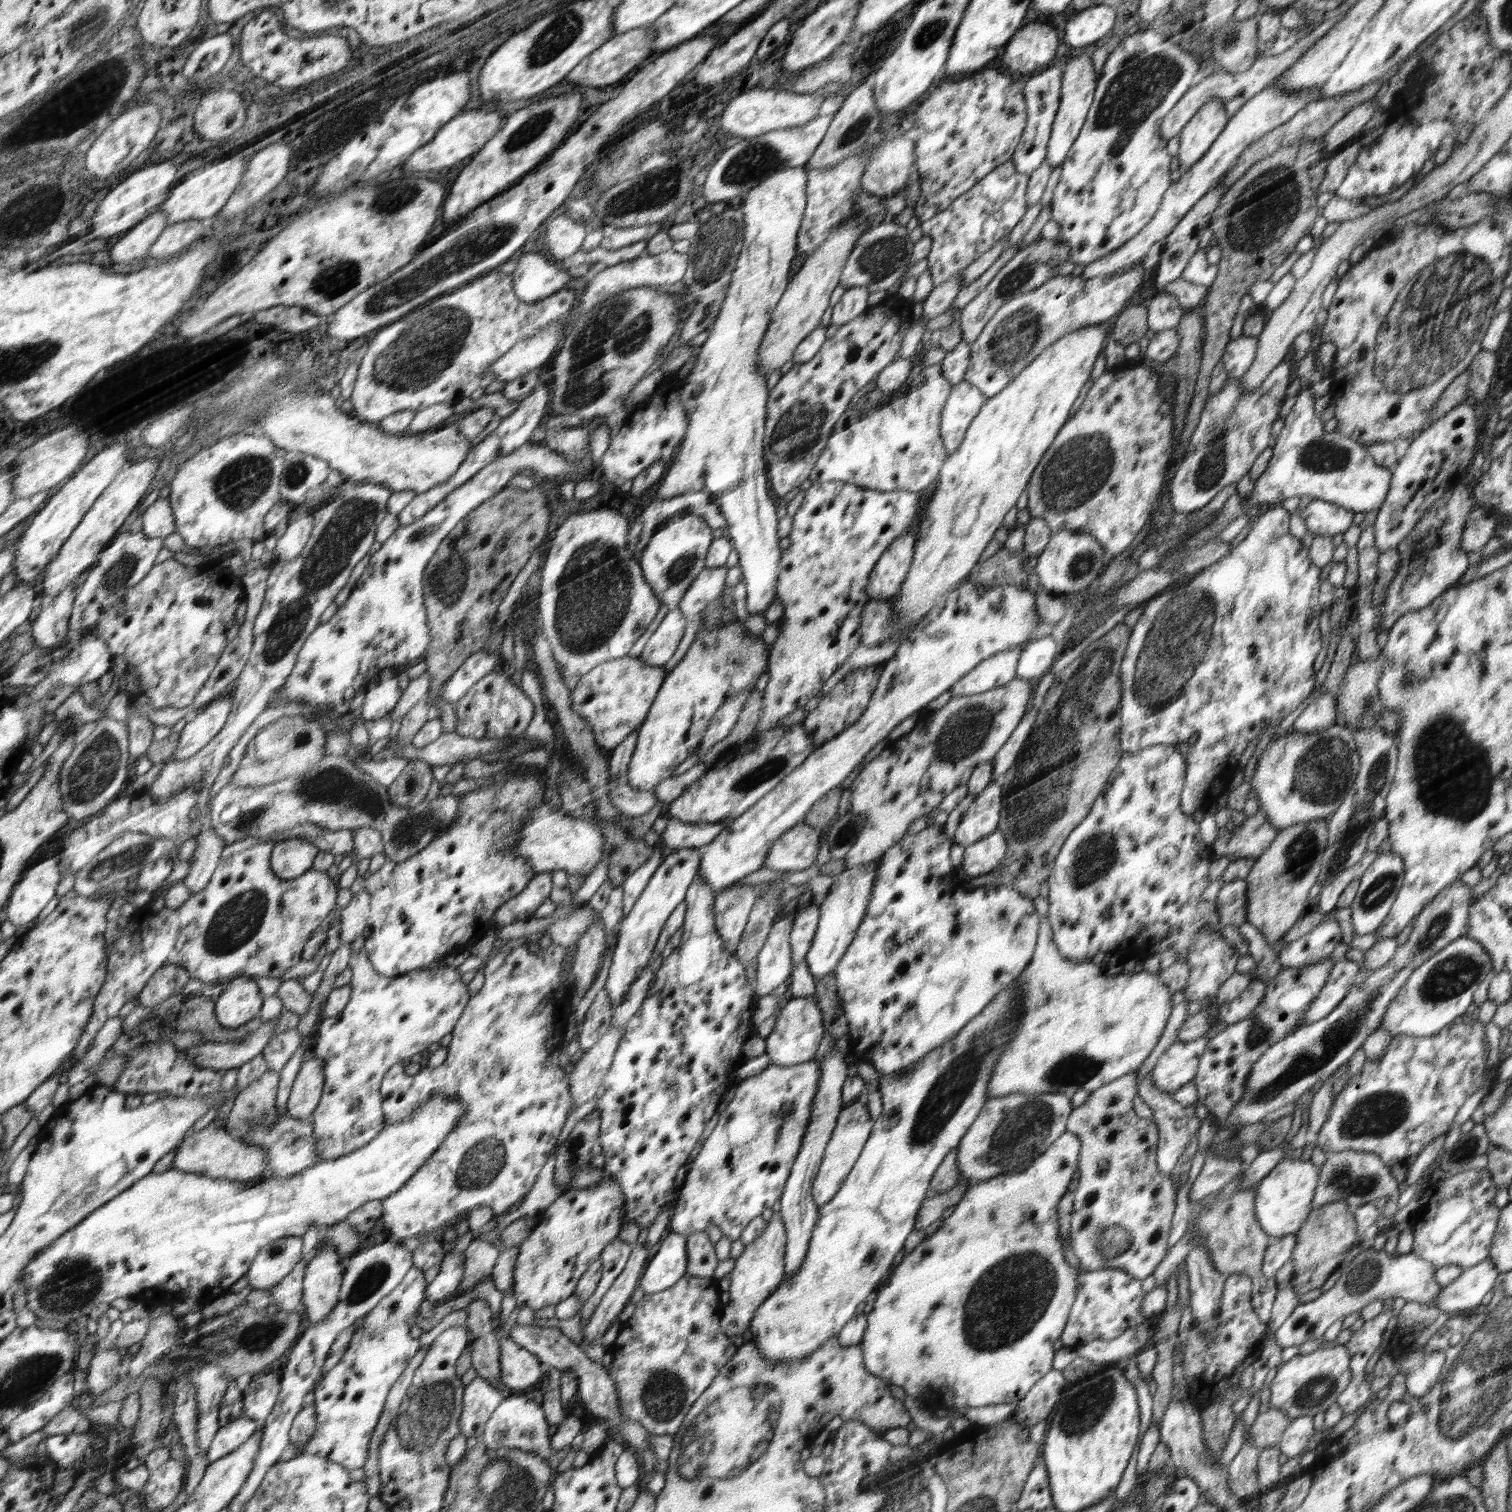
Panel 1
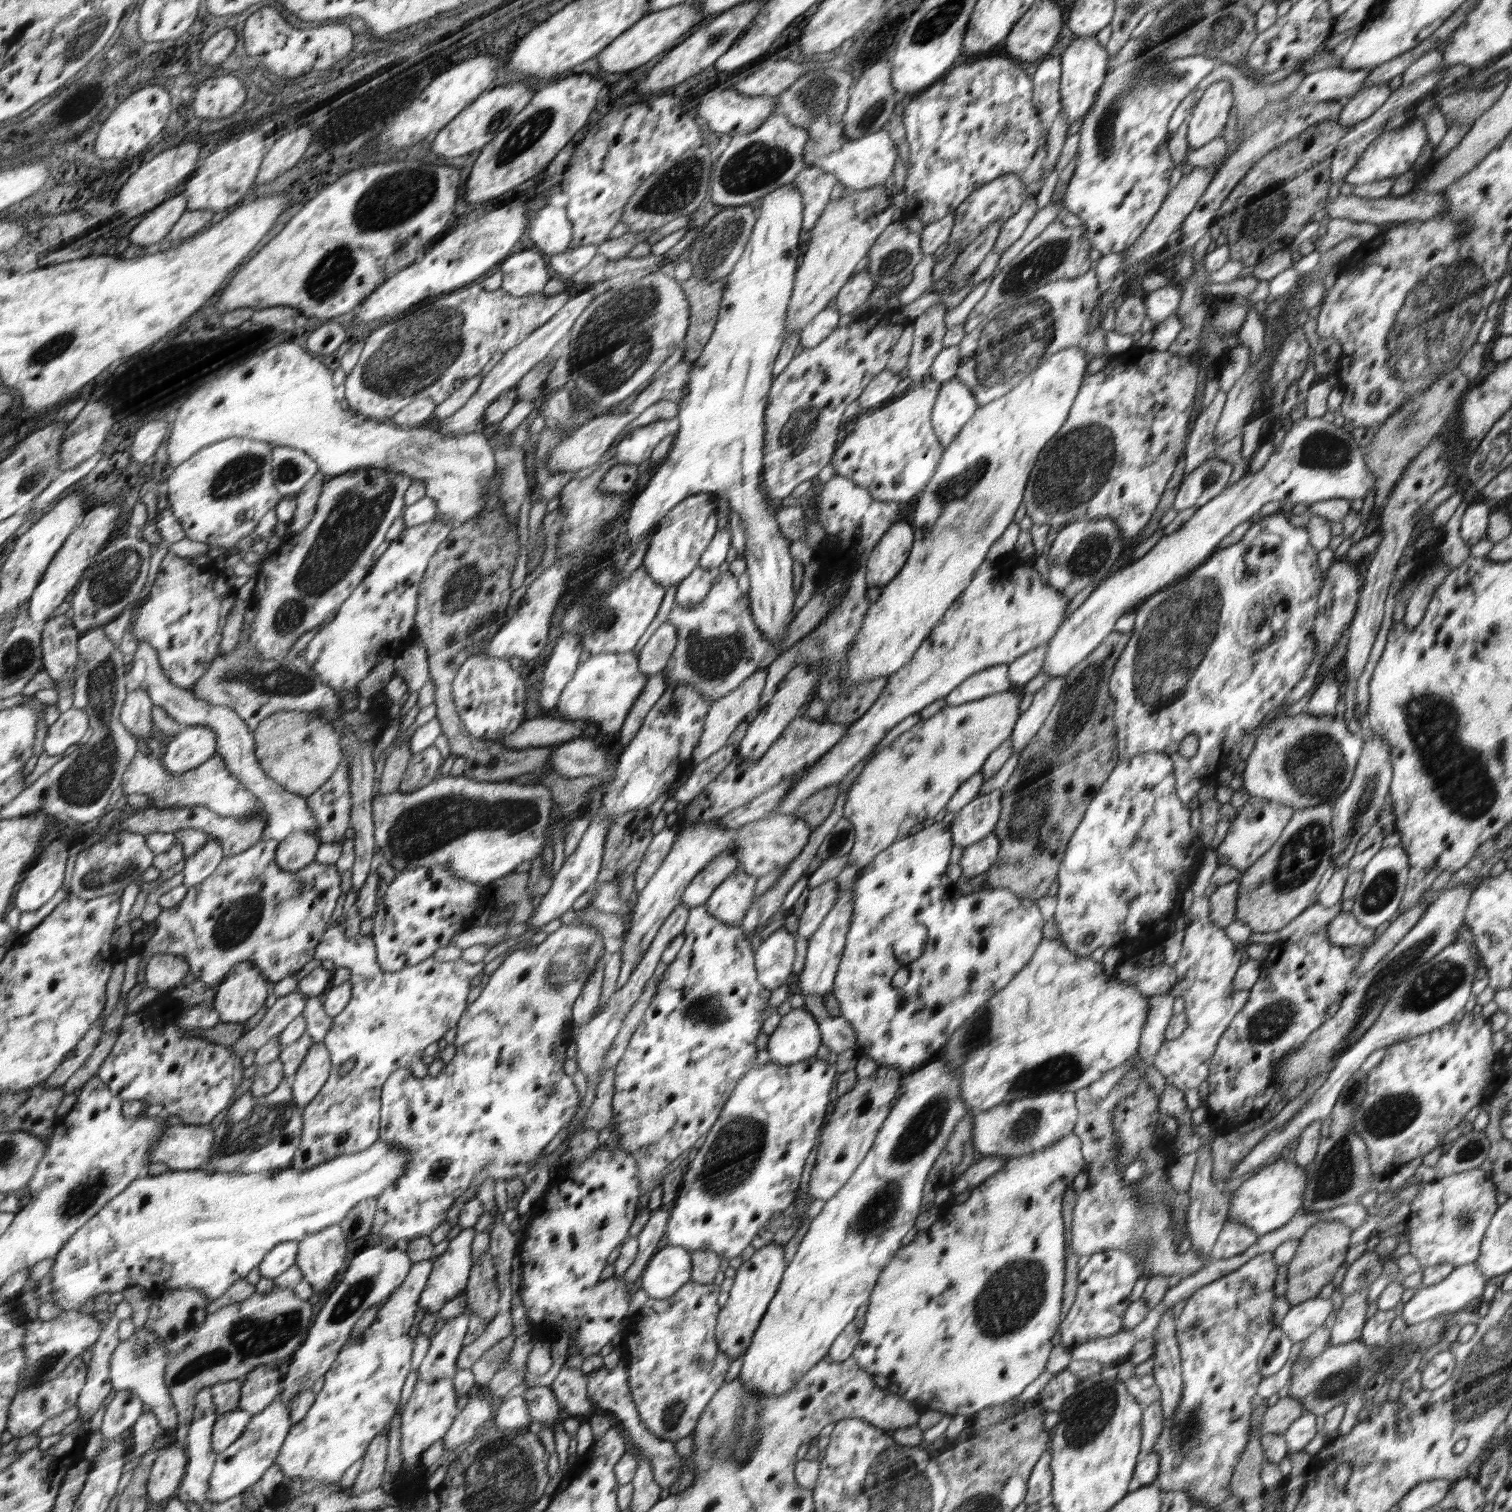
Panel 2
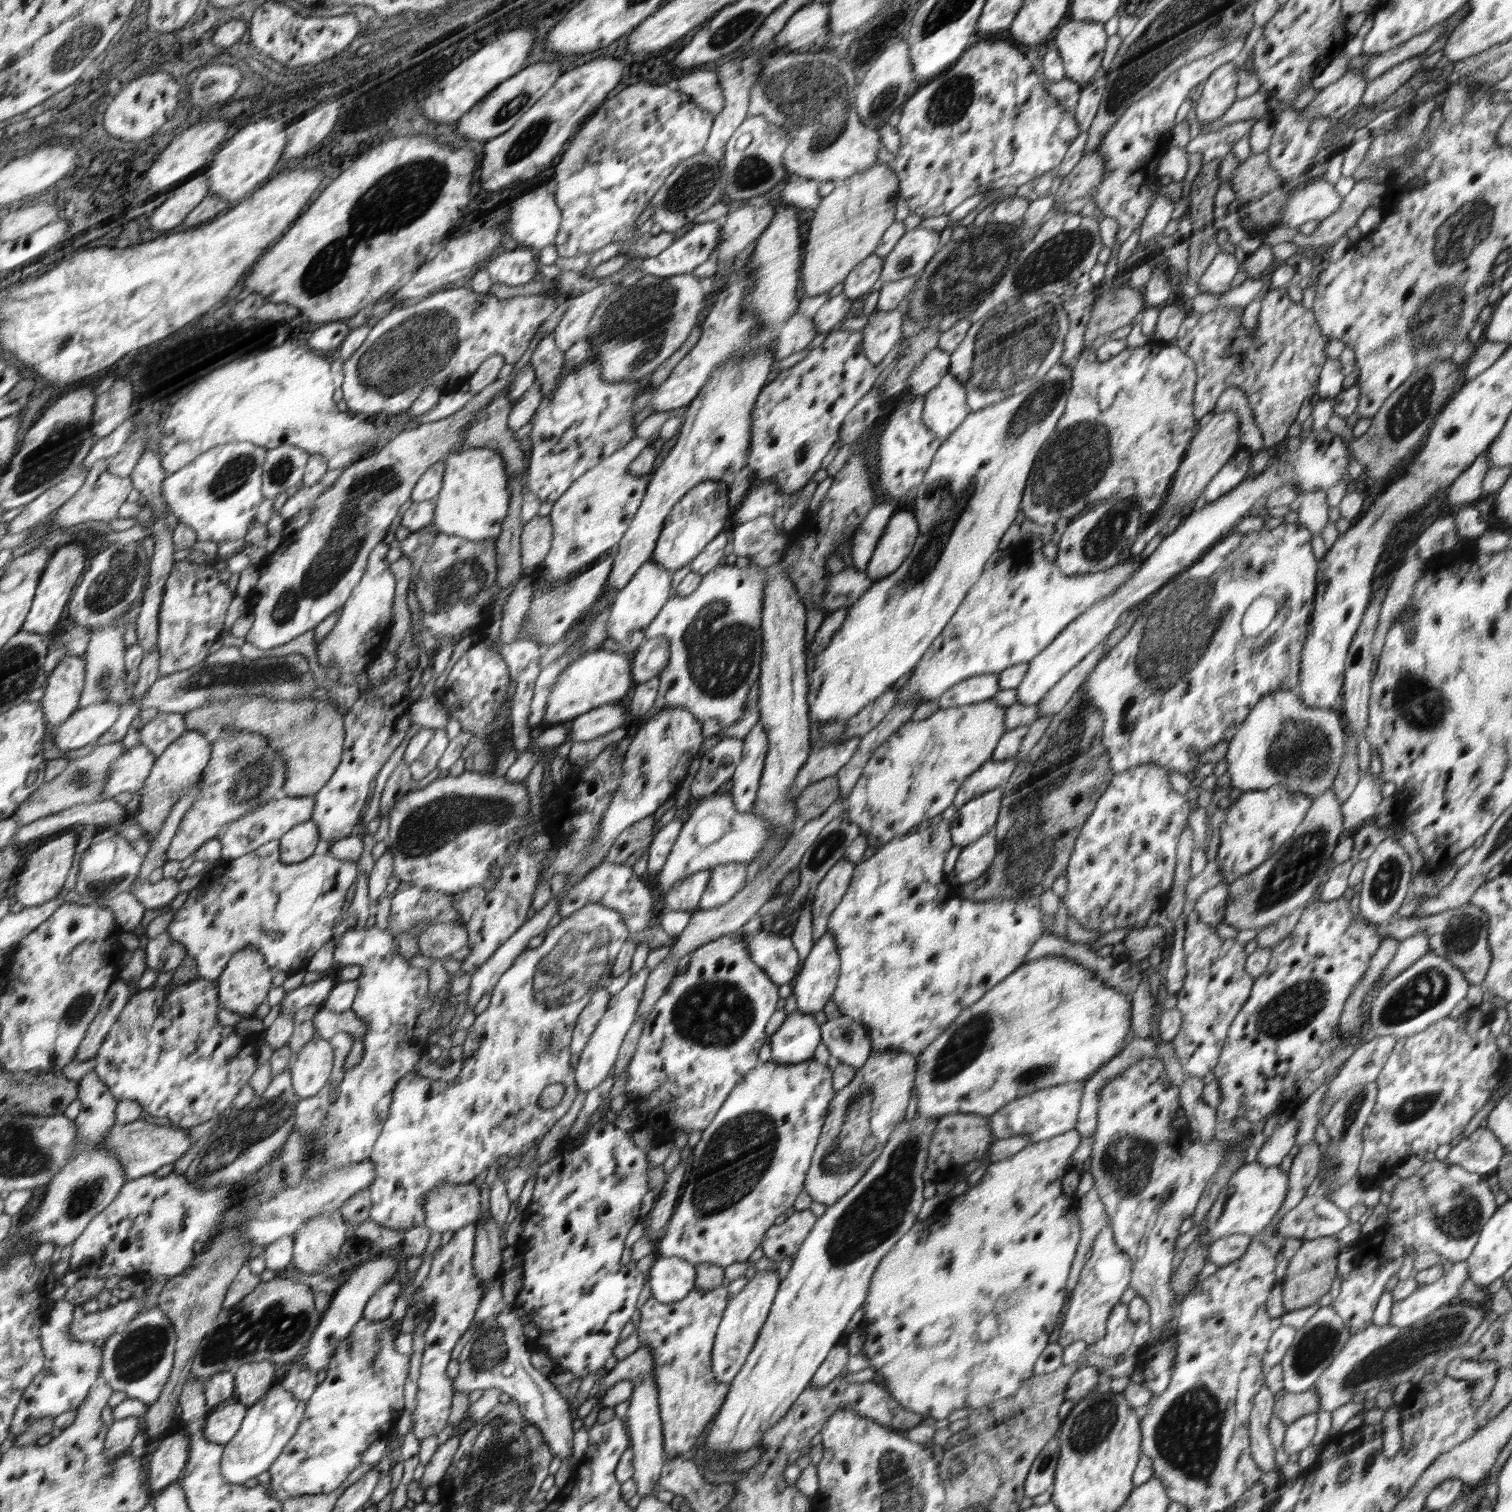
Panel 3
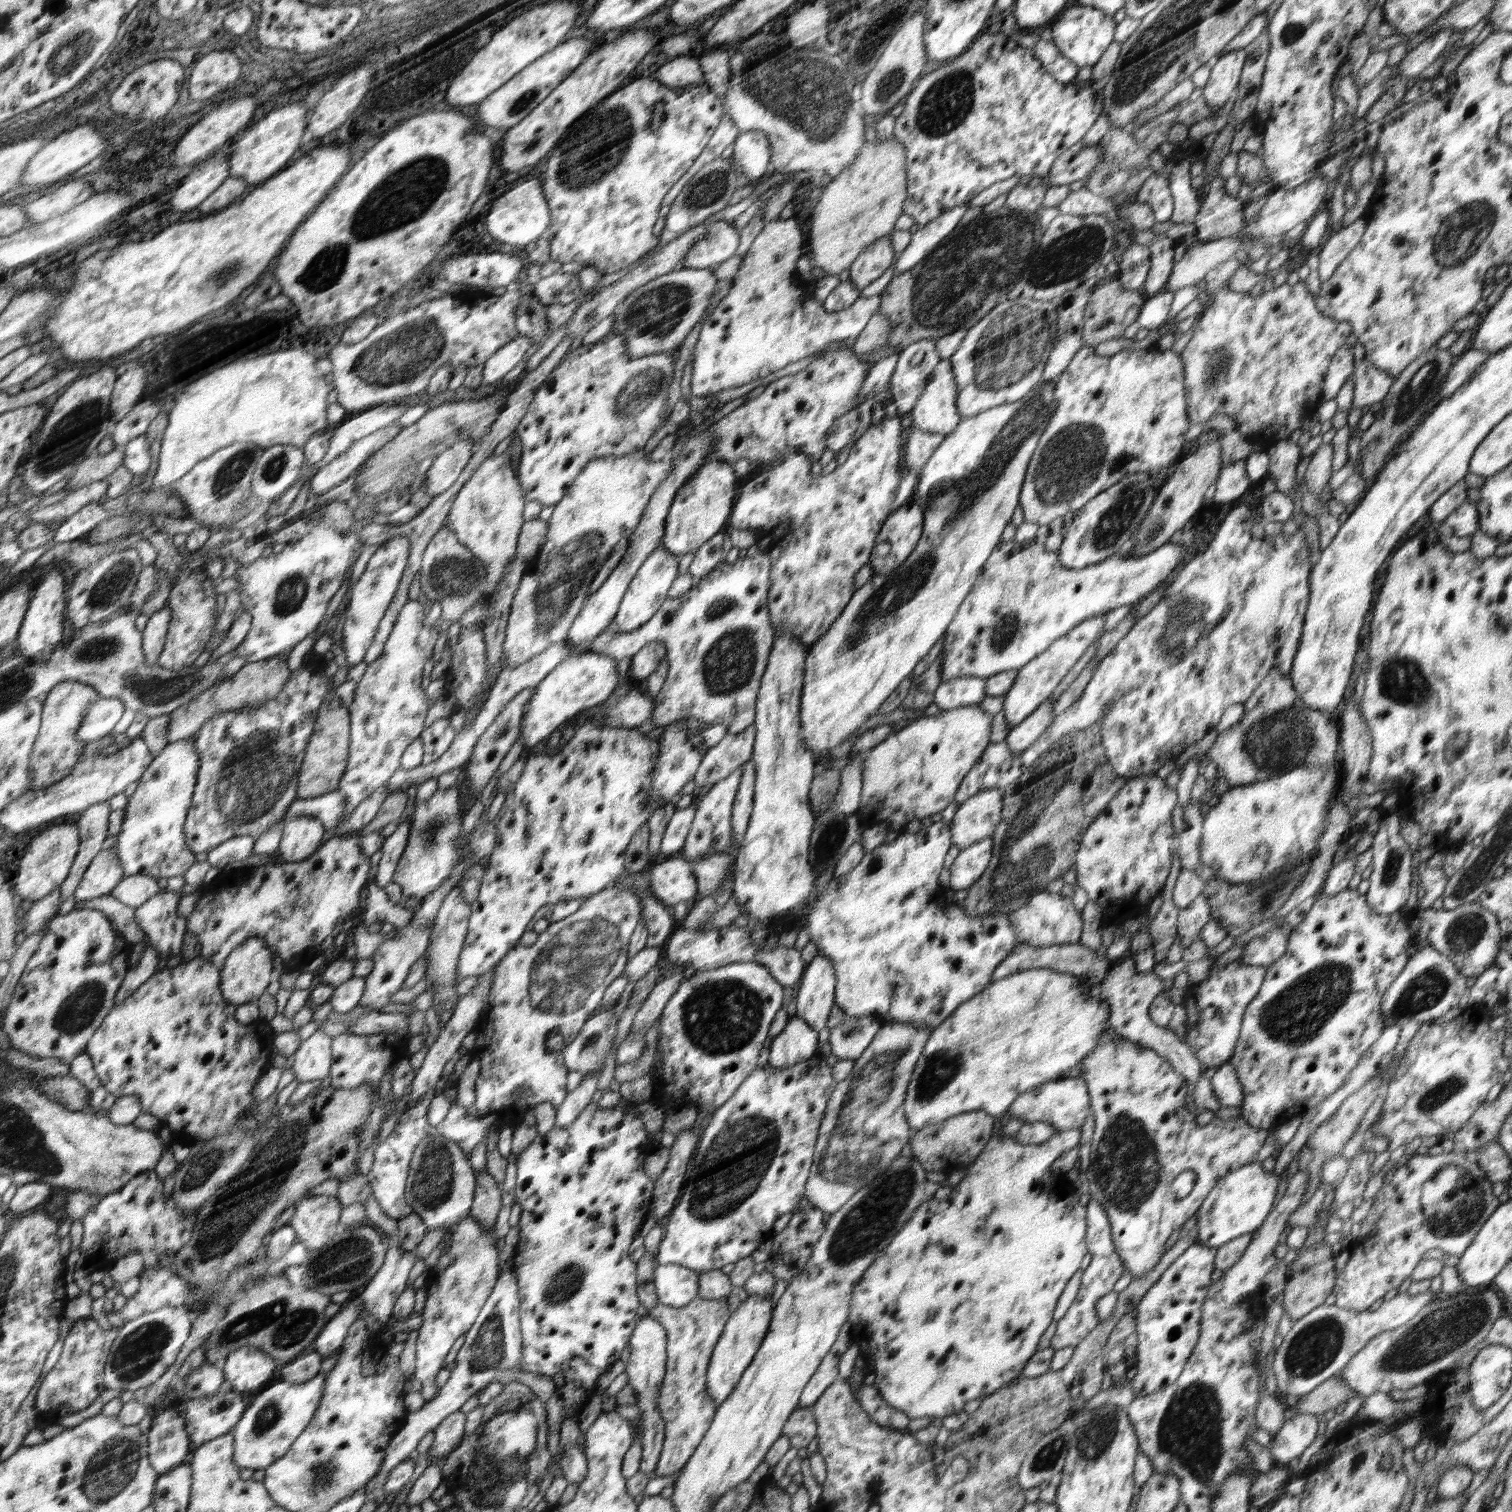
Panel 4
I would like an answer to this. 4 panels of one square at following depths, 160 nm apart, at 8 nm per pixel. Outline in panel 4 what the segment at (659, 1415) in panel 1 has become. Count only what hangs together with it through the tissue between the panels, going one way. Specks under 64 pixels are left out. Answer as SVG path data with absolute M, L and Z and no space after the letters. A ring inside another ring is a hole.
M697 1296L682 1308L658 1303L647 1314L648 1317L659 1320L669 1334L667 1374L663 1379L658 1400L660 1414L666 1423L666 1440L663 1442L662 1456L659 1457L655 1477L670 1476L687 1464L708 1433L715 1413L718 1412L715 1400L708 1395L707 1369L710 1368L715 1346L731 1318L727 1298L721 1299Z

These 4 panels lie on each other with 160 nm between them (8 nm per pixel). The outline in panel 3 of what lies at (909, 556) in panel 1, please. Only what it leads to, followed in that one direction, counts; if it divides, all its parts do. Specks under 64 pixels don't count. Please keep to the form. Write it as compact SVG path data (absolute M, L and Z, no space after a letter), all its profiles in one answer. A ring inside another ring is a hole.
M896 510L892 515L866 567L865 573L871 581L891 576L907 561L919 538L915 515L909 510Z

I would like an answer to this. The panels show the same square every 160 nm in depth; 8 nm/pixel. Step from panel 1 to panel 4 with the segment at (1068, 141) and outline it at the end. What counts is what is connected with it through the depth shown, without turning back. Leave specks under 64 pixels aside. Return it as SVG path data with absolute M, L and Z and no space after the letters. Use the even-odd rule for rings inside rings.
M1074 2L1051 25L1052 40L1059 50L1078 66L1078 69L1083 66L1094 67L1103 52L1106 52L1108 46L1113 43L1114 26L1116 26L1116 22L1114 22L1113 15L1106 14L1094 6L1082 6Z

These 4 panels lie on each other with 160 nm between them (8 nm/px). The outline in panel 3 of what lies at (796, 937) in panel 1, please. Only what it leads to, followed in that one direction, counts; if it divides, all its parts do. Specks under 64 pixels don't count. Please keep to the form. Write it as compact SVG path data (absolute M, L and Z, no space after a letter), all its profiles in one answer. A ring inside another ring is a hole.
M842 858L815 886L814 902L812 902L812 938L814 943L828 932L828 919L850 886L855 865L851 860Z

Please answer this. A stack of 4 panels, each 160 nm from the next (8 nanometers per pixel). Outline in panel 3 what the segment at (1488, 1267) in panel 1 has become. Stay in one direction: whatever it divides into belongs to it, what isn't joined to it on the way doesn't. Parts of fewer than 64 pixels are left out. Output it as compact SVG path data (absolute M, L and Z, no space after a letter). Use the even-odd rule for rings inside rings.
M1466 1261L1453 1264L1448 1274L1428 1285L1420 1286L1402 1301L1392 1304L1390 1326L1408 1327L1426 1318L1444 1305L1458 1301L1458 1292L1468 1279Z

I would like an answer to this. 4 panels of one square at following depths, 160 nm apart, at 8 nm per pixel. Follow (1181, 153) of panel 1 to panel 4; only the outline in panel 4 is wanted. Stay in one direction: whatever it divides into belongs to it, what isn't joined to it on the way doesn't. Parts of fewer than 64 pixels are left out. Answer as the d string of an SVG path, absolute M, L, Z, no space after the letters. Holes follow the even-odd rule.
M1244 48L1220 56L1211 68L1209 79L1203 88L1204 100L1211 108L1221 108L1234 88L1239 85L1241 72L1247 59Z

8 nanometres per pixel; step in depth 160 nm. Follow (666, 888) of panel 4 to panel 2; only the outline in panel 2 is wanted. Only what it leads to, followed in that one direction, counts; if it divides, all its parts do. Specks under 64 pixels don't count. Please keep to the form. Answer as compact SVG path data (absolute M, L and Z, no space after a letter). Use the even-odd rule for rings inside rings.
M720 853L684 889L680 906L692 910L696 906L705 905L715 888L739 867L741 864L734 853Z

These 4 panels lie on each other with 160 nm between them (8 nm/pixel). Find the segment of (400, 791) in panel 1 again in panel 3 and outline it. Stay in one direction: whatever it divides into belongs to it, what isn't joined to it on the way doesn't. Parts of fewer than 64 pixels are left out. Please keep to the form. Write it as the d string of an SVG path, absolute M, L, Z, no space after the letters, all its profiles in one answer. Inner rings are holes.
M436 729L426 748L423 750L422 756L409 765L409 770L414 782L420 781L428 774L431 774L440 758L449 745L446 729Z

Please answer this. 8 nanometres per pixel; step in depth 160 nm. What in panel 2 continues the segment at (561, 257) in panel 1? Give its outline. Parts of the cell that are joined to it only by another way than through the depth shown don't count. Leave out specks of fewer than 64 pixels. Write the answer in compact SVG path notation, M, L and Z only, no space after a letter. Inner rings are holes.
M544 198L532 215L525 242L538 244L538 250L549 257L560 254L569 248L573 235L572 227L567 210L548 204Z

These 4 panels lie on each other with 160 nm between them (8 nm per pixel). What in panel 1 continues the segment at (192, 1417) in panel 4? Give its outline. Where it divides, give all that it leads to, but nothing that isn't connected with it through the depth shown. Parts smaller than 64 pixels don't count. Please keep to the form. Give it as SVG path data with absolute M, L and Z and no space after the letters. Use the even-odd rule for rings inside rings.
M242 1416L223 1426L207 1452L209 1461L214 1463L238 1450L257 1431L258 1425L255 1419Z

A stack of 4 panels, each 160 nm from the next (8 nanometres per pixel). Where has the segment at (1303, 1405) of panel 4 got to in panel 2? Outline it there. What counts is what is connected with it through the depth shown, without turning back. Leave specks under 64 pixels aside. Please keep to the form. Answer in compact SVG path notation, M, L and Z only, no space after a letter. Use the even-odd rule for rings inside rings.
M1280 1398L1272 1407L1266 1408L1261 1422L1261 1434L1284 1434L1288 1427L1306 1412L1299 1400Z

